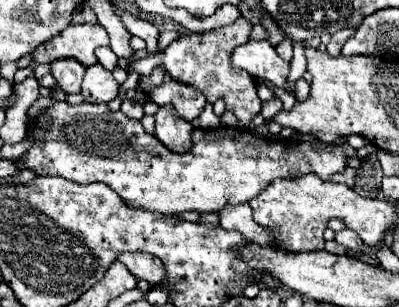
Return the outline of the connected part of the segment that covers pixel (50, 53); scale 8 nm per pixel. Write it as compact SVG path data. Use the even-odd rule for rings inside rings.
M90 23L70 25L56 37L40 43L32 53L32 59L36 63L52 63L62 57L74 57L82 65L90 67L96 63L94 51L100 45L108 45L108 33L104 27Z

